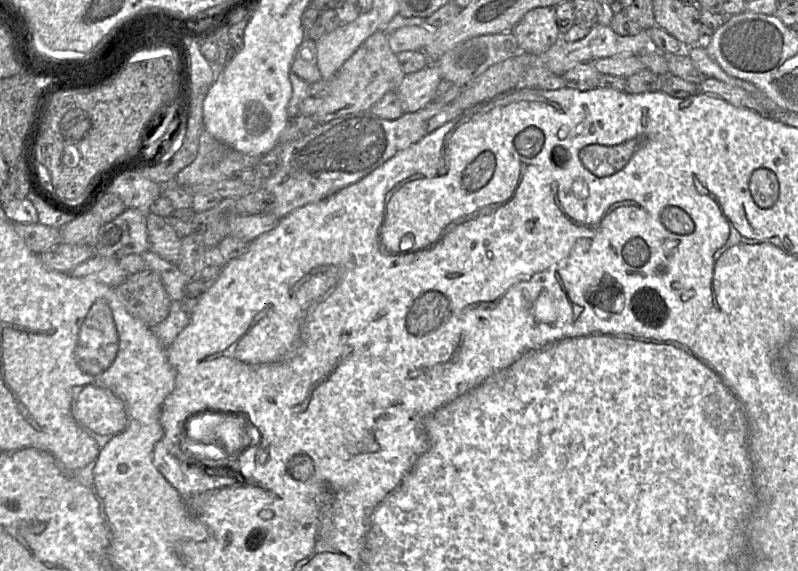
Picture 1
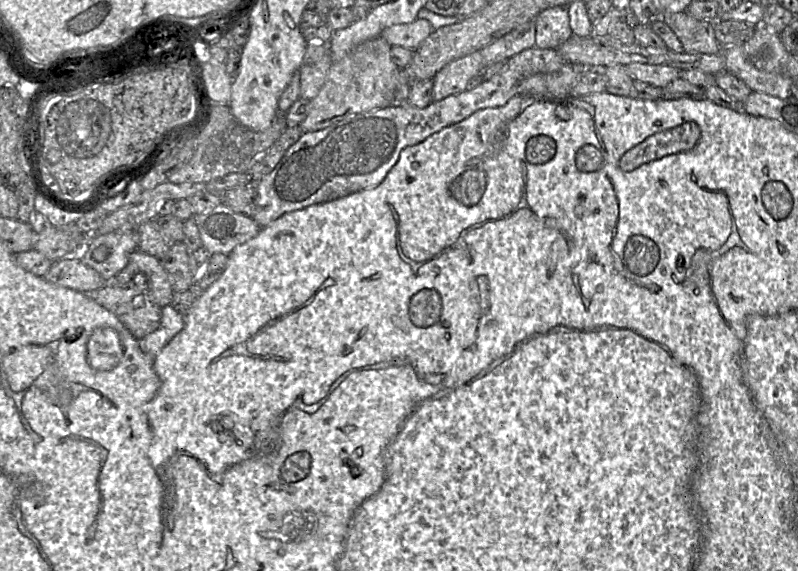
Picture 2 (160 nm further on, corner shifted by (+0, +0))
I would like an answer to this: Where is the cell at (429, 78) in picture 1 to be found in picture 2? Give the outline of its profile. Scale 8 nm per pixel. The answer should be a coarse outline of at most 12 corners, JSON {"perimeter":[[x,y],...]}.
{"perimeter":[[480,51],[444,66],[432,102],[467,90],[483,67]]}

